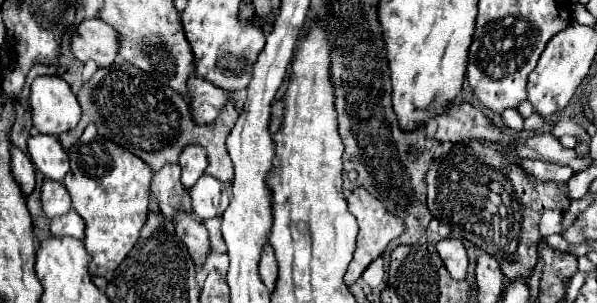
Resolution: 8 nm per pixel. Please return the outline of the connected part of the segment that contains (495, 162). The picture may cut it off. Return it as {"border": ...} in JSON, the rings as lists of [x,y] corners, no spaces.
{"border":[[[467,141],[463,145],[451,145],[443,157],[435,159],[427,173],[427,207],[439,223],[451,227],[453,235],[467,239],[471,245],[479,247],[487,255],[499,261],[505,283],[513,283],[521,277],[531,277],[537,265],[537,245],[539,245],[539,217],[547,209],[569,209],[567,185],[565,183],[537,183],[521,167],[507,163],[491,145],[483,141]]]}

